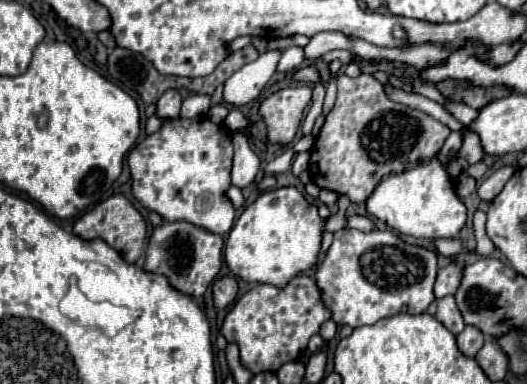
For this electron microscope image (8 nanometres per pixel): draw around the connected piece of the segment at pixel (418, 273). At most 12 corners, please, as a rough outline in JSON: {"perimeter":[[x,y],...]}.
{"perimeter":[[335,231],[315,279],[337,325],[435,301],[435,249]]}

